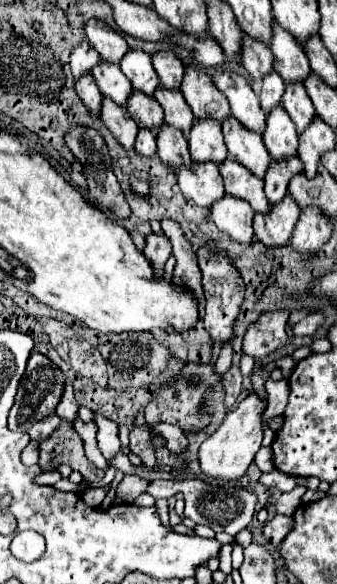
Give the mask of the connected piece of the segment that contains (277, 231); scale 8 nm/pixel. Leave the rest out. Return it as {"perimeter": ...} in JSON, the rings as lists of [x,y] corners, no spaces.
{"perimeter":[[[287,197],[283,203],[277,203],[271,207],[269,215],[255,215],[253,219],[253,229],[255,237],[265,245],[265,247],[285,247],[291,243],[291,235],[295,231],[295,225],[299,221],[299,205]]]}

